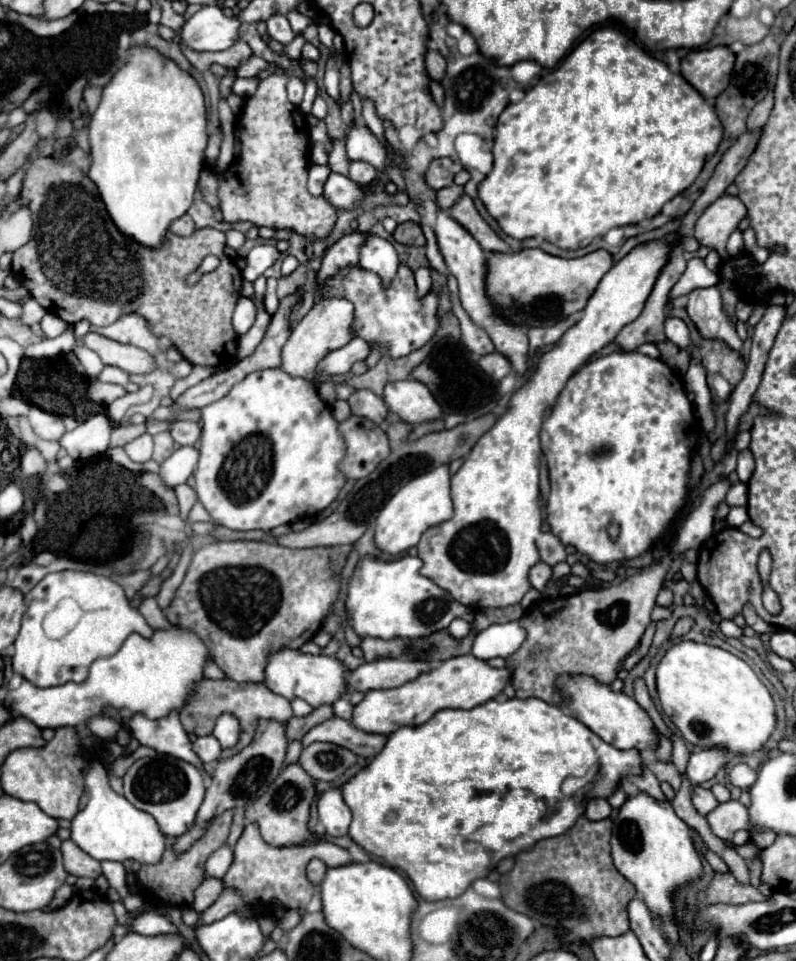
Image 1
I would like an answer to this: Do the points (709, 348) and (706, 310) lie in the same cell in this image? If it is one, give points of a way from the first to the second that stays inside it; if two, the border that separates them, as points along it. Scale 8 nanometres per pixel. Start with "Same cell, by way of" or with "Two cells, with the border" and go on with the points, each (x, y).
Two cells, with the border (690, 319), (695, 323), (699, 334), (702, 334), (703, 338), (721, 339), (727, 343), (728, 347), (740, 352)

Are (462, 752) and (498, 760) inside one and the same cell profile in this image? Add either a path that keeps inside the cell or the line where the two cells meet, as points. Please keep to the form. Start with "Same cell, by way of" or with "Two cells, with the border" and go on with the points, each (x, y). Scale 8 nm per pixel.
Same cell, by way of (481, 751)

